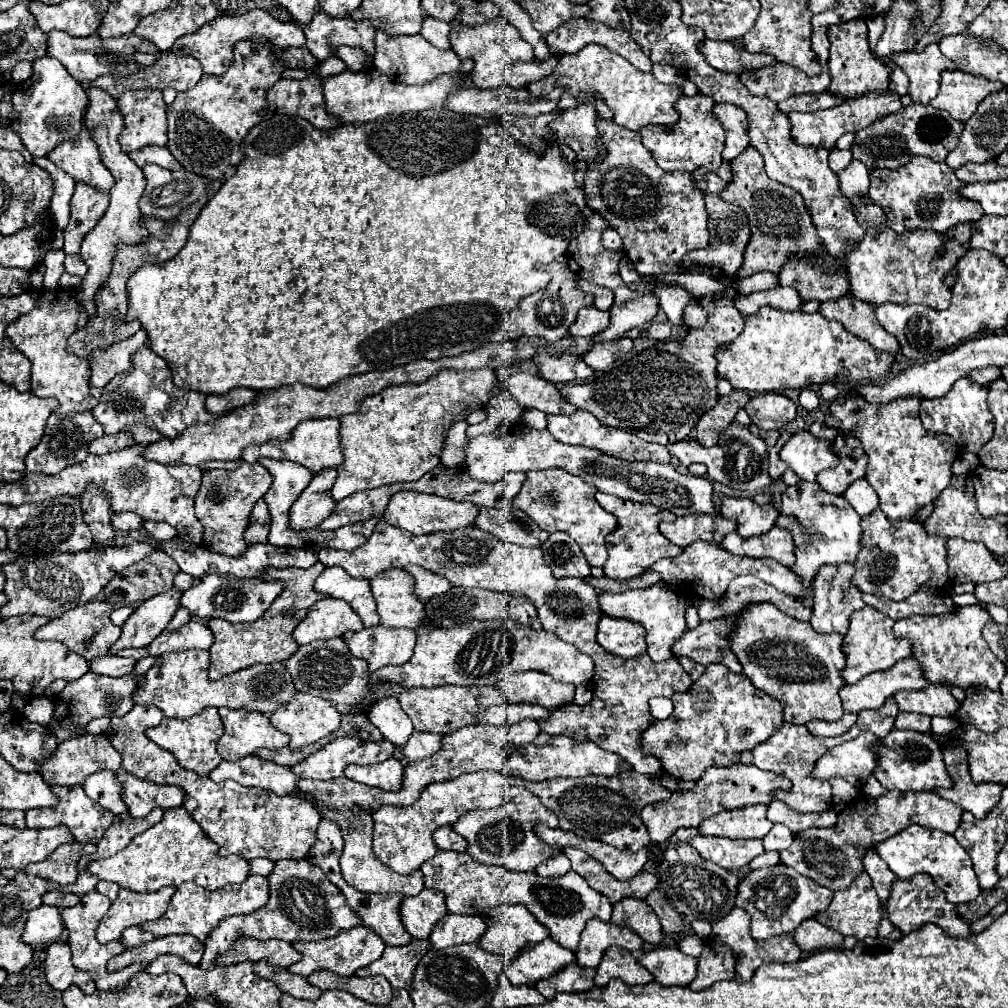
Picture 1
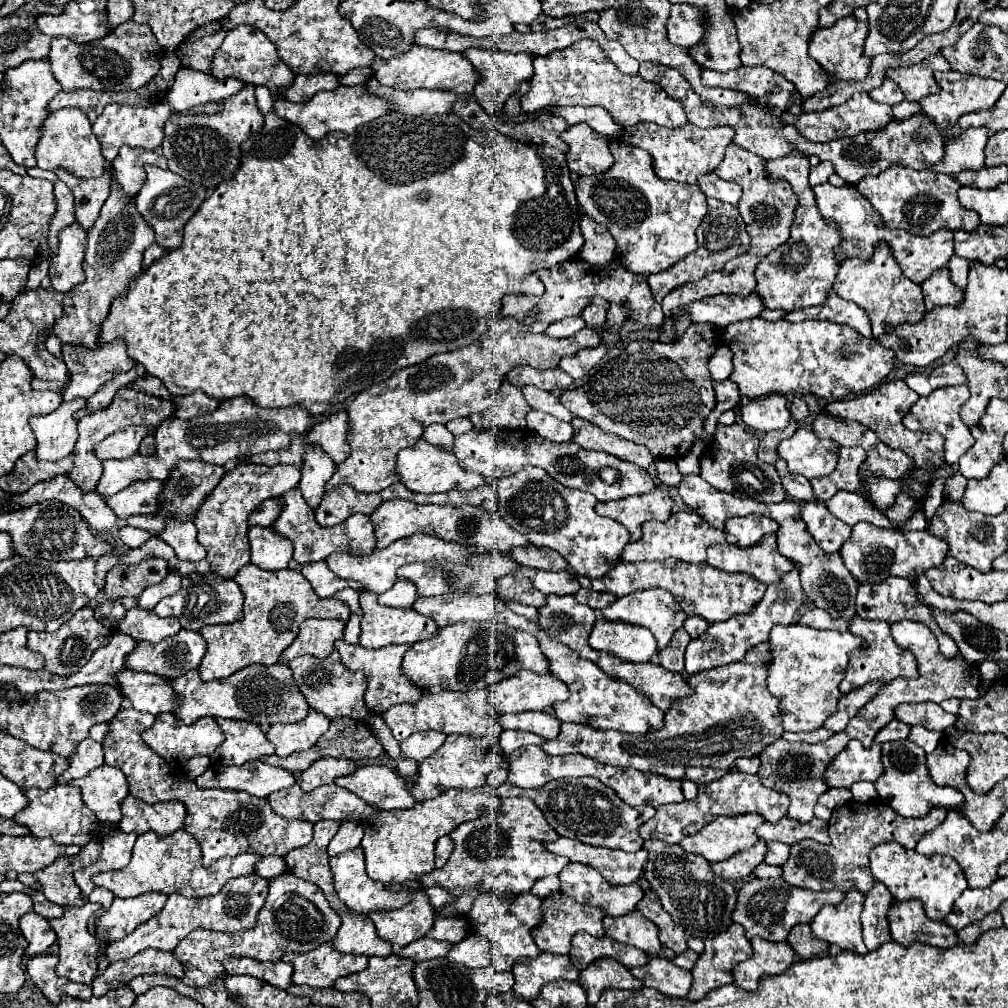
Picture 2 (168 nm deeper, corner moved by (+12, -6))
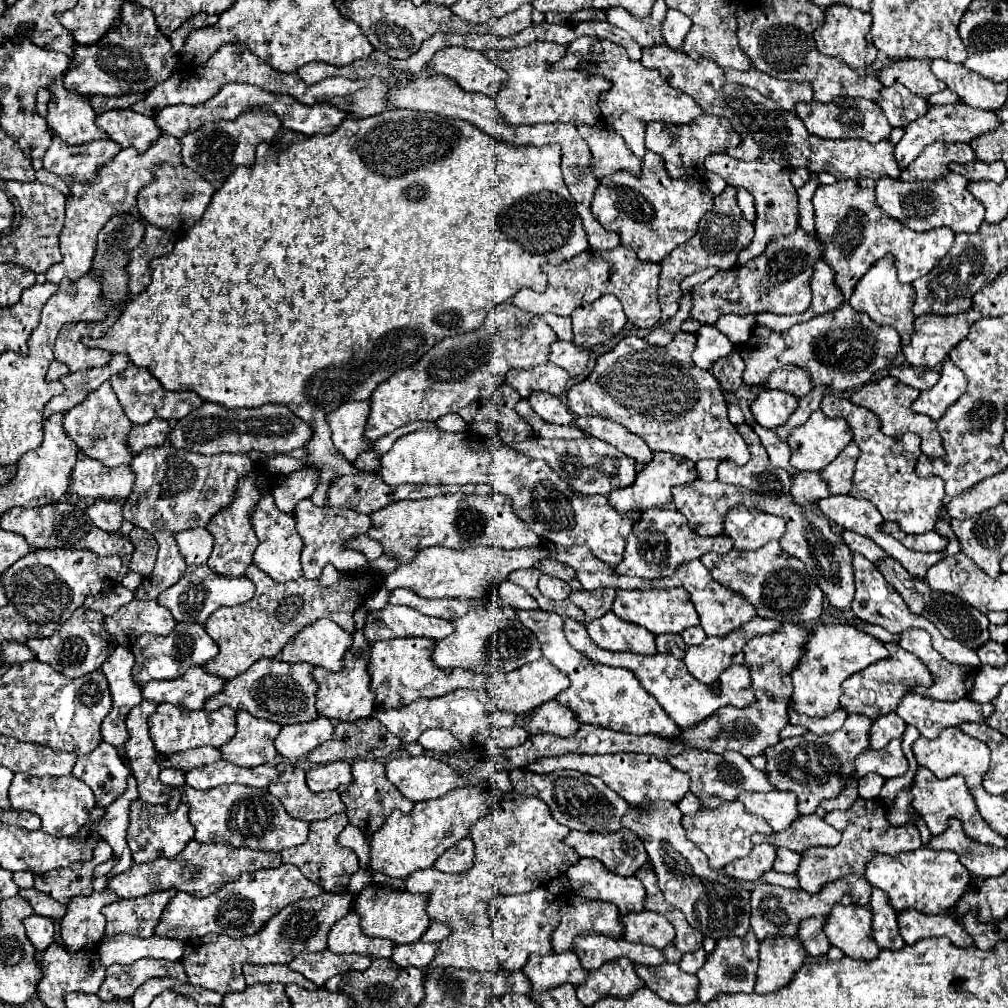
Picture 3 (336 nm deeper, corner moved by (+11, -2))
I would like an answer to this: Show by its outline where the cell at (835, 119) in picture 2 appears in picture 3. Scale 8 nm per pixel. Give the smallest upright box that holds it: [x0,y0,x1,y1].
[795,98,891,142]

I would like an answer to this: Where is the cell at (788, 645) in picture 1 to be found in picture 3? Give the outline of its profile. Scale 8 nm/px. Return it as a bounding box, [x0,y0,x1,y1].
[791,624,889,716]

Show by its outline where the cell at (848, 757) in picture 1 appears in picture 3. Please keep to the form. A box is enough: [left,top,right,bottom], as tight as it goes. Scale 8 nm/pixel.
[851,740,909,778]

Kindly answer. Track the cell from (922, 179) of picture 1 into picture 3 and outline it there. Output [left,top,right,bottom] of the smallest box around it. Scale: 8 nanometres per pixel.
[875,172,983,232]

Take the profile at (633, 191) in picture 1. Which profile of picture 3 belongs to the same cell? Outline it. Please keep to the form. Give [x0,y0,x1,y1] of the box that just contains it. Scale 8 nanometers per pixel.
[591,152,713,262]

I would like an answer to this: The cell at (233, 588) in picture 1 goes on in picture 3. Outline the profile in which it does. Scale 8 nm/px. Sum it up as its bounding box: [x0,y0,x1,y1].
[157,564,255,624]

